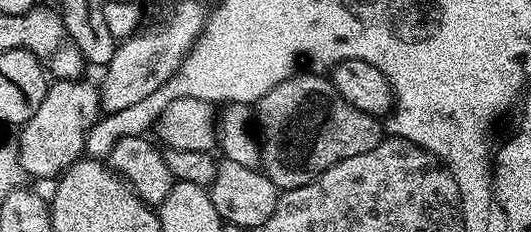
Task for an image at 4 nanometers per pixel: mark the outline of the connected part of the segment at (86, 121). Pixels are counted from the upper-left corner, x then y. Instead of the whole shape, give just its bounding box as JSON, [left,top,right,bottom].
[16,78,100,181]

